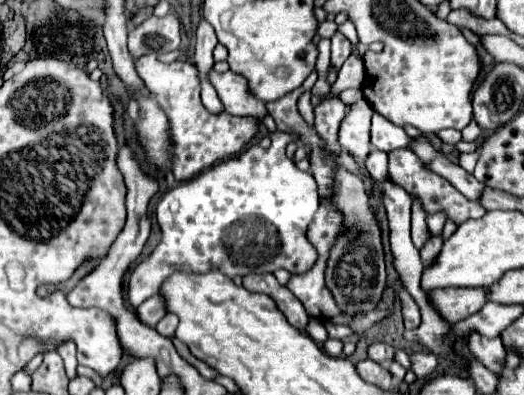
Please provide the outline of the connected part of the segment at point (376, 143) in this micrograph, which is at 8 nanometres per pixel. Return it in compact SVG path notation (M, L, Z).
M379 113L373 115L373 121L371 121L371 147L373 149L389 153L397 147L407 147L409 141L411 137L401 127L389 123Z

